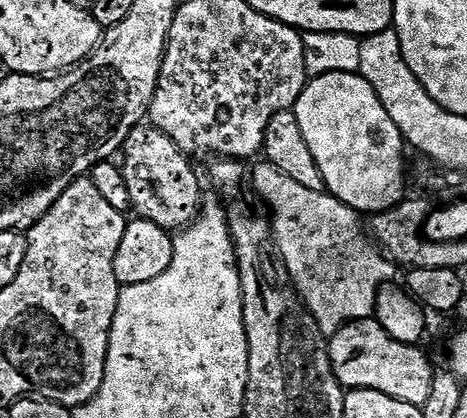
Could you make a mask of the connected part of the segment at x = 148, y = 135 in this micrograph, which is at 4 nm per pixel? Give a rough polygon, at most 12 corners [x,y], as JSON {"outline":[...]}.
{"outline":[[134,128],[121,149],[140,220],[188,228],[205,195],[161,130]]}

